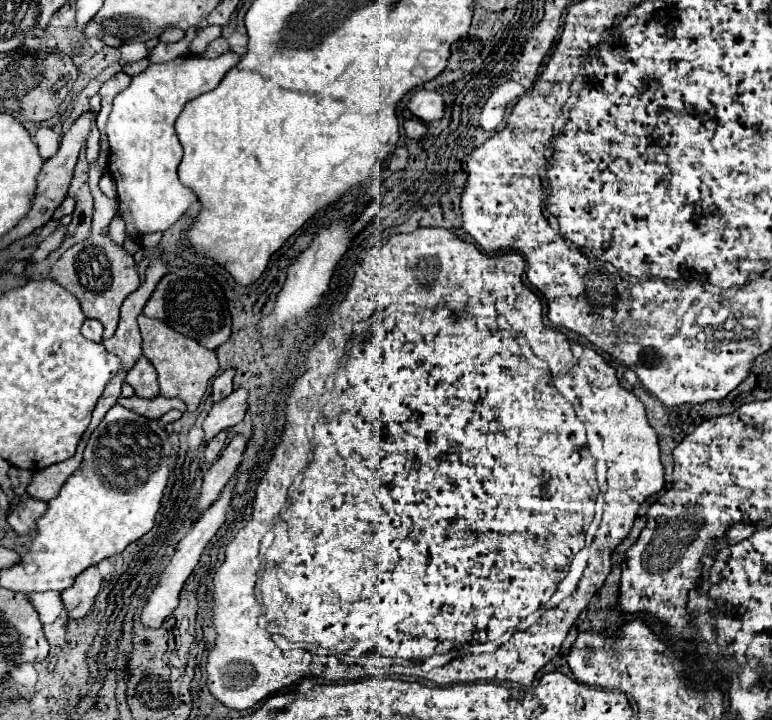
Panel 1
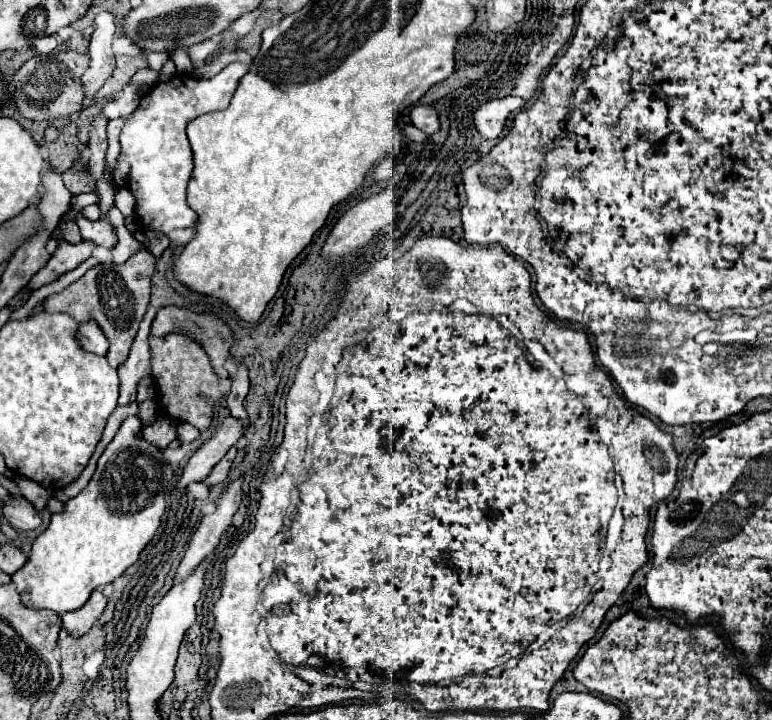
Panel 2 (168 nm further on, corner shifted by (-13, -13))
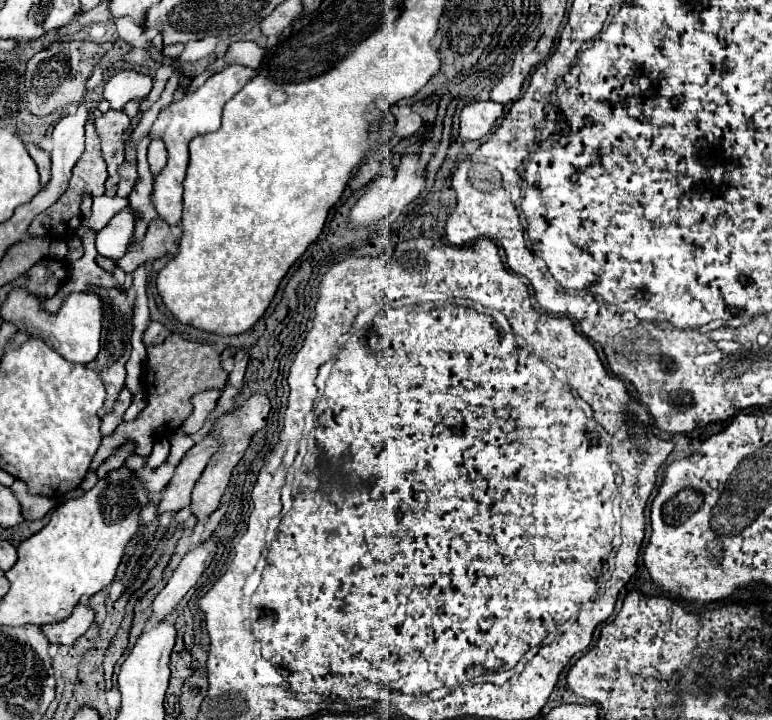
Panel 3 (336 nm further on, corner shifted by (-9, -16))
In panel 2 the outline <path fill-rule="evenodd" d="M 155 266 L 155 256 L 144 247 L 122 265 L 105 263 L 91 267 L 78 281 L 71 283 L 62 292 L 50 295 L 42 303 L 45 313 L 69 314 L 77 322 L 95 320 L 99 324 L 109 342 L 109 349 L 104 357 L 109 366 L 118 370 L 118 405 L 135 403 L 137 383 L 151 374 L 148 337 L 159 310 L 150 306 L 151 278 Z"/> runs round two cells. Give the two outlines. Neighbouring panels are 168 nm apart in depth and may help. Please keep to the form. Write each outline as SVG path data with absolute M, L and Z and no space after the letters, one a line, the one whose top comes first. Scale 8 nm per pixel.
M146 247L134 253L122 265L105 263L93 266L64 291L47 297L42 303L44 312L69 314L75 321L83 323L95 320L109 342L109 349L104 357L109 366L118 370L129 356L133 340L150 306L151 278L155 266L156 258Z
M148 306L144 319L141 321L139 330L133 340L129 356L118 368L119 397L118 405L128 405L136 402L137 383L141 378L150 376L151 352L148 342L152 322L155 320L158 308Z

